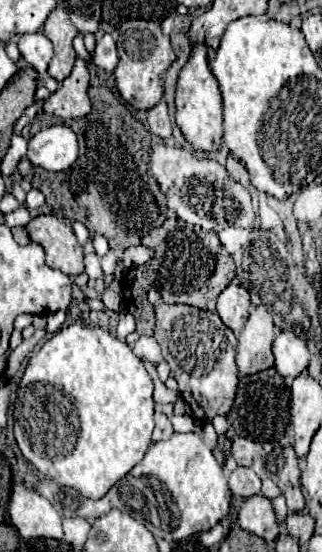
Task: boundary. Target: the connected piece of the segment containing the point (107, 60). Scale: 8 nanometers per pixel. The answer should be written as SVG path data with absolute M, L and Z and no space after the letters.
M102 34L96 40L96 50L94 50L94 64L102 68L104 72L114 72L118 64L118 52L116 42L110 34Z

